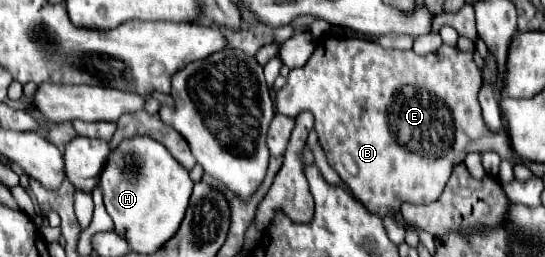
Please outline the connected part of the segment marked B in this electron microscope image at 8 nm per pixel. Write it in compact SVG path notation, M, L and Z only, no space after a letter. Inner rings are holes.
M329 35L327 39L317 41L315 53L303 67L291 69L287 85L277 91L277 113L297 117L301 111L311 111L315 115L315 131L323 151L327 153L327 161L337 171L341 181L347 183L351 195L367 211L379 217L397 217L403 203L427 205L435 201L443 193L453 165L463 163L465 155L473 151L493 151L505 161L513 159L513 149L509 149L509 133L505 129L487 129L481 117L481 107L477 101L481 83L483 77L473 61L473 53L461 53L449 45L441 45L435 53L421 57L413 51L359 51L359 41ZM401 85L421 85L421 89L433 89L433 93L437 93L437 97L449 105L449 113L453 113L453 145L449 145L441 157L429 157L429 153L409 153L405 145L397 145L397 137L393 137L393 129L389 129L389 121L385 121L385 109L389 109L393 93L397 93Z

